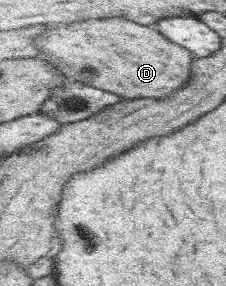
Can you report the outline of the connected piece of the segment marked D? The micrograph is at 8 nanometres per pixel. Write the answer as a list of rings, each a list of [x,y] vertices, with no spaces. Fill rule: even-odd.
[[[125,17],[89,19],[89,21],[75,23],[75,25],[46,29],[36,38],[35,45],[40,51],[47,53],[47,61],[55,64],[57,70],[69,80],[83,82],[102,90],[111,89],[108,91],[109,93],[117,93],[121,97],[129,97],[133,100],[139,99],[139,97],[171,95],[173,91],[179,91],[185,87],[187,81],[191,81],[192,77],[191,59],[193,59],[193,53],[189,49],[169,41],[167,37],[153,31],[151,27],[137,25],[135,21],[129,21]],[[61,37],[69,37],[69,39],[73,39],[73,43],[61,43],[59,41]]]

